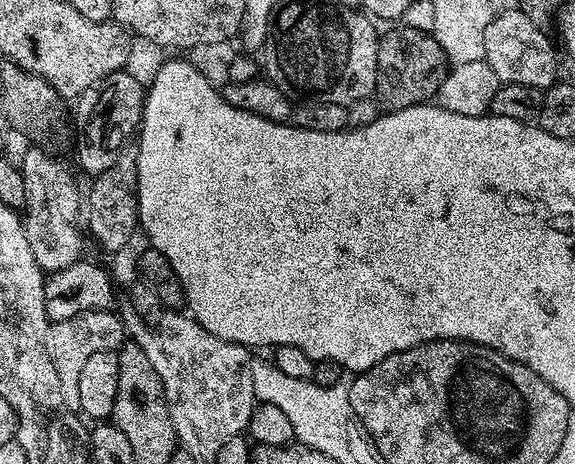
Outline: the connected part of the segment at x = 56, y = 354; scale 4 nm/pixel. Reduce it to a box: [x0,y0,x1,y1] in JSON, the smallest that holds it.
[45,309,126,410]

